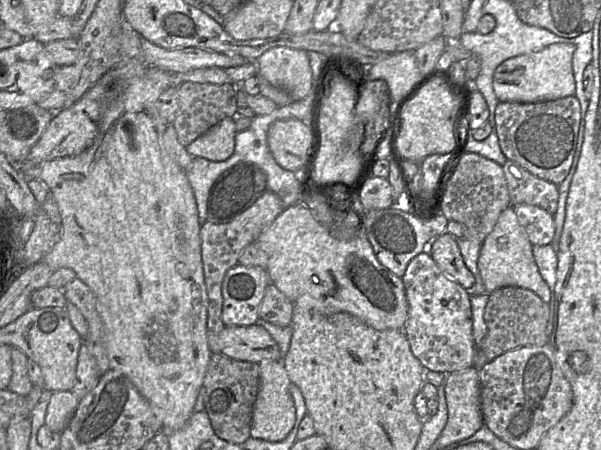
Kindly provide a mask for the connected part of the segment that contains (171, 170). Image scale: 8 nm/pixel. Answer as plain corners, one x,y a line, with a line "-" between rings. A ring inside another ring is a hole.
121,19
121,54
116,65
128,68
127,83
122,94
114,100
103,113
98,125
98,132
93,143
75,156
62,157
44,163
33,165
25,159
16,164
28,179
43,181
54,197
61,216
61,234
55,246
41,261
57,270
62,267
72,269
77,278
82,280
96,297
96,306
104,329
104,342
107,350
110,368
118,370
127,376
139,393
148,401
156,417
161,421
163,430
167,433
181,429
194,413
194,406
210,362
211,351
207,339
207,306
208,296
204,281
203,263
201,255
201,224
198,219
196,200
189,184
186,171
180,167
164,145
164,132
167,121
160,117
156,101
161,93
169,87
178,87
181,83
191,81
195,83
224,84
232,83
224,69
218,67
200,68
187,72
173,72
150,66
140,59
141,36
124,19

